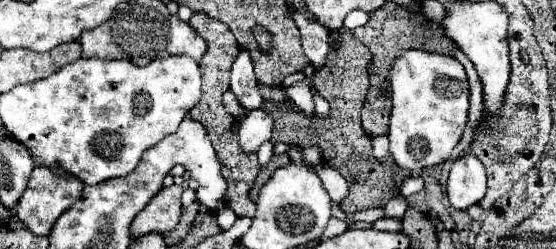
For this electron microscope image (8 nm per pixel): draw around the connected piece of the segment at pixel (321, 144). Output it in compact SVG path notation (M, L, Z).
M341 29L331 33L331 41L339 39L339 49L329 51L327 65L315 73L315 89L329 101L331 109L327 117L305 115L293 101L281 103L281 105L269 105L265 103L263 109L267 109L273 119L273 143L291 143L305 147L305 141L313 141L323 153L323 161L347 179L349 193L341 201L341 209L345 213L365 211L377 205L385 205L381 201L389 201L399 195L399 185L405 177L411 175L411 171L397 167L395 159L387 155L385 159L375 159L371 153L371 137L361 127L361 107L365 103L365 95L369 89L369 73L367 65L371 61L371 53L367 47L363 47L361 41L357 41L351 31Z

